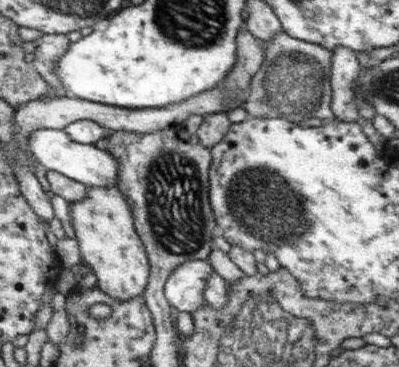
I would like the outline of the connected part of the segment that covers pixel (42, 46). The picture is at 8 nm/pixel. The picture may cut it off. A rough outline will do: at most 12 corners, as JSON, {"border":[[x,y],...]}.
{"border":[[66,34],[34,41],[34,67],[54,96],[66,97],[56,61],[70,47]]}

